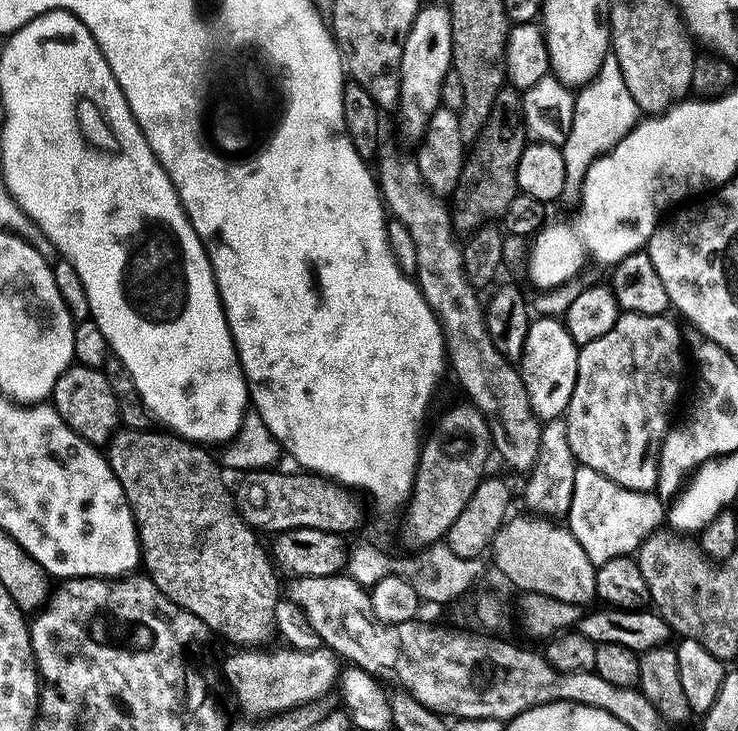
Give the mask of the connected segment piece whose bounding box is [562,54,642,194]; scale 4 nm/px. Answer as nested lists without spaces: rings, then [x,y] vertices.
[[[614,55],[604,57],[595,79],[575,93],[574,122],[566,142],[562,146],[566,162],[565,193],[579,193],[584,186],[584,179],[593,163],[607,155],[622,142],[632,128],[641,119],[640,107],[630,98],[630,90],[626,90],[626,78],[622,78],[622,66],[618,66],[618,58]]]

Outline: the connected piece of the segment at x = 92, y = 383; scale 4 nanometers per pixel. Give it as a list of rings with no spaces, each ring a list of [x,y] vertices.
[[[73,363],[58,378],[50,397],[51,407],[64,419],[66,426],[70,426],[70,430],[77,432],[86,443],[97,446],[107,445],[122,424],[116,392],[104,374],[99,368]]]

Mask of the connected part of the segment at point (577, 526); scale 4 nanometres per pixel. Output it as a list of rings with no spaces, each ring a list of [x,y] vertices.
[[[577,467],[574,474],[574,498],[566,501],[566,527],[573,538],[586,550],[590,562],[599,566],[610,558],[632,556],[648,535],[657,531],[666,520],[666,504],[652,492],[635,492],[615,484],[598,470]]]

